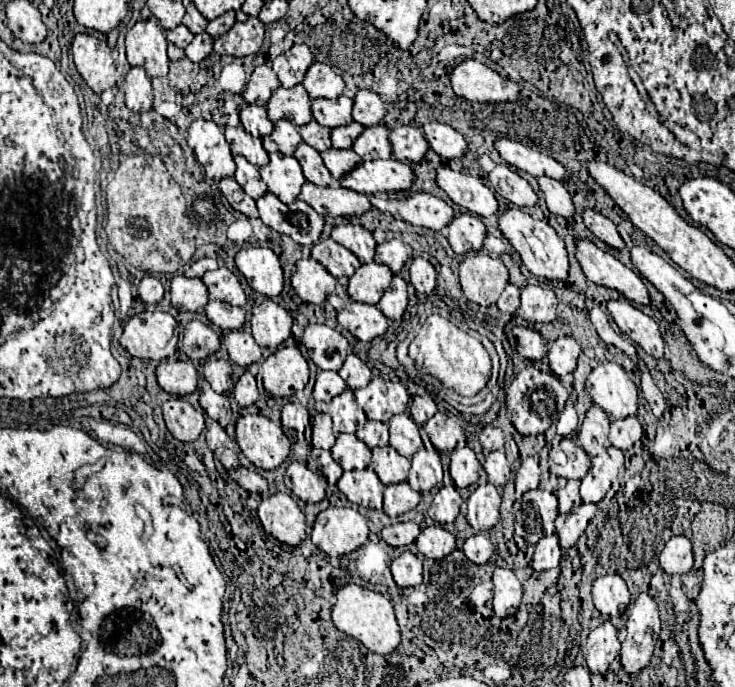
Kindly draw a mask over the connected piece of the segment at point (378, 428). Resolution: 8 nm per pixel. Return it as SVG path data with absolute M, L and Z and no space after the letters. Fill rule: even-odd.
M367 422L367 424L365 424L365 436L363 436L363 442L365 442L369 448L387 446L387 444L389 444L387 424L383 424L383 422Z

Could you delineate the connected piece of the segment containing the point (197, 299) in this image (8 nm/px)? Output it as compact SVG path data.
M173 276L171 280L171 306L187 312L201 312L207 306L207 288L201 278Z

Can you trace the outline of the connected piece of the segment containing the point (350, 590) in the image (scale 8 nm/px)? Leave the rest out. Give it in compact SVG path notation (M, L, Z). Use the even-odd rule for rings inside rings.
M347 584L335 594L335 598L337 598L337 602L333 606L333 624L341 632L353 636L365 648L369 648L371 652L381 654L381 656L391 654L399 646L401 628L397 624L397 618L395 618L391 602L383 594L365 590L361 586L357 586L357 584Z

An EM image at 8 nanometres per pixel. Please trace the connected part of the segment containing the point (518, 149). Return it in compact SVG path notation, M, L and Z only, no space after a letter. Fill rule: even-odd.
M497 140L495 148L499 150L499 154L505 158L505 162L509 162L511 166L515 166L517 170L525 170L535 178L541 176L551 176L559 182L569 180L567 170L561 162L553 160L547 154L541 154L539 150L533 150L529 146L523 146L521 142L513 142L513 140Z

